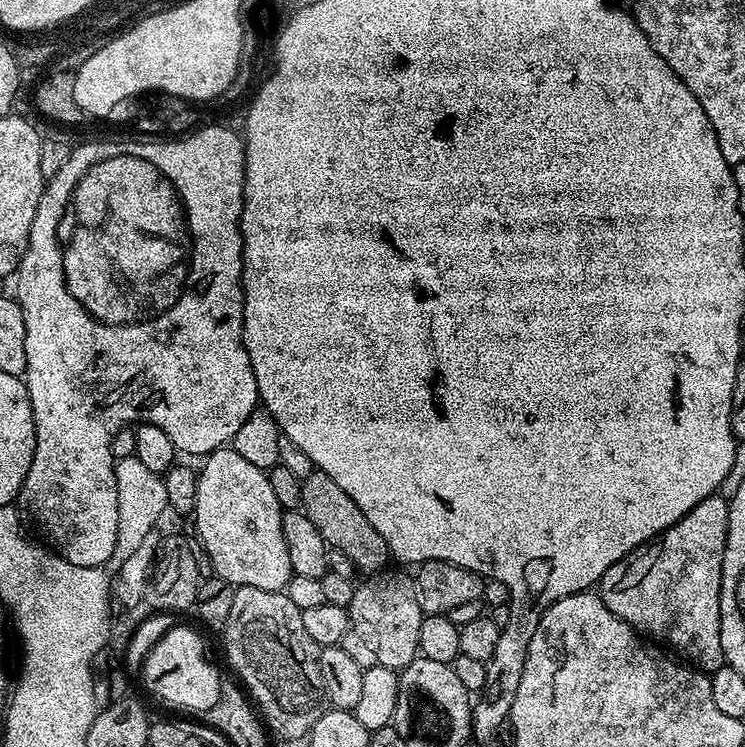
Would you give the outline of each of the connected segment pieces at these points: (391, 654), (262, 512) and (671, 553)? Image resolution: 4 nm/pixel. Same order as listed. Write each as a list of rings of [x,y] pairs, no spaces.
[[[382,570],[373,573],[366,578],[366,582],[360,582],[347,610],[350,630],[361,636],[362,641],[368,645],[368,648],[372,649],[377,664],[400,671],[419,655],[419,631],[425,616],[418,603],[415,579],[409,573],[406,575],[402,572],[388,571]]]
[[[230,446],[209,452],[201,464],[204,465],[198,468],[194,519],[196,518],[196,532],[200,535],[199,543],[210,556],[215,575],[221,576],[233,586],[258,586],[258,590],[285,591],[293,574],[290,553],[286,551],[286,538],[282,538],[284,512],[278,498],[274,498],[274,489],[270,487],[267,471],[246,462],[246,458],[242,458],[242,454],[238,454]]]
[[[723,496],[702,498],[674,526],[614,562],[598,585],[602,602],[622,622],[653,641],[661,640],[656,641],[661,645],[669,644],[673,653],[681,652],[685,661],[709,674],[726,664],[720,633],[720,587],[729,522],[728,501]]]

